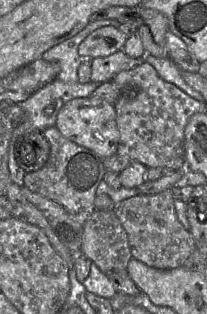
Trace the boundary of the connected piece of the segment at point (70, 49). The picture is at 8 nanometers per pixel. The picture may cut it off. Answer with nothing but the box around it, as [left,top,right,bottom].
[42,19,121,83]

